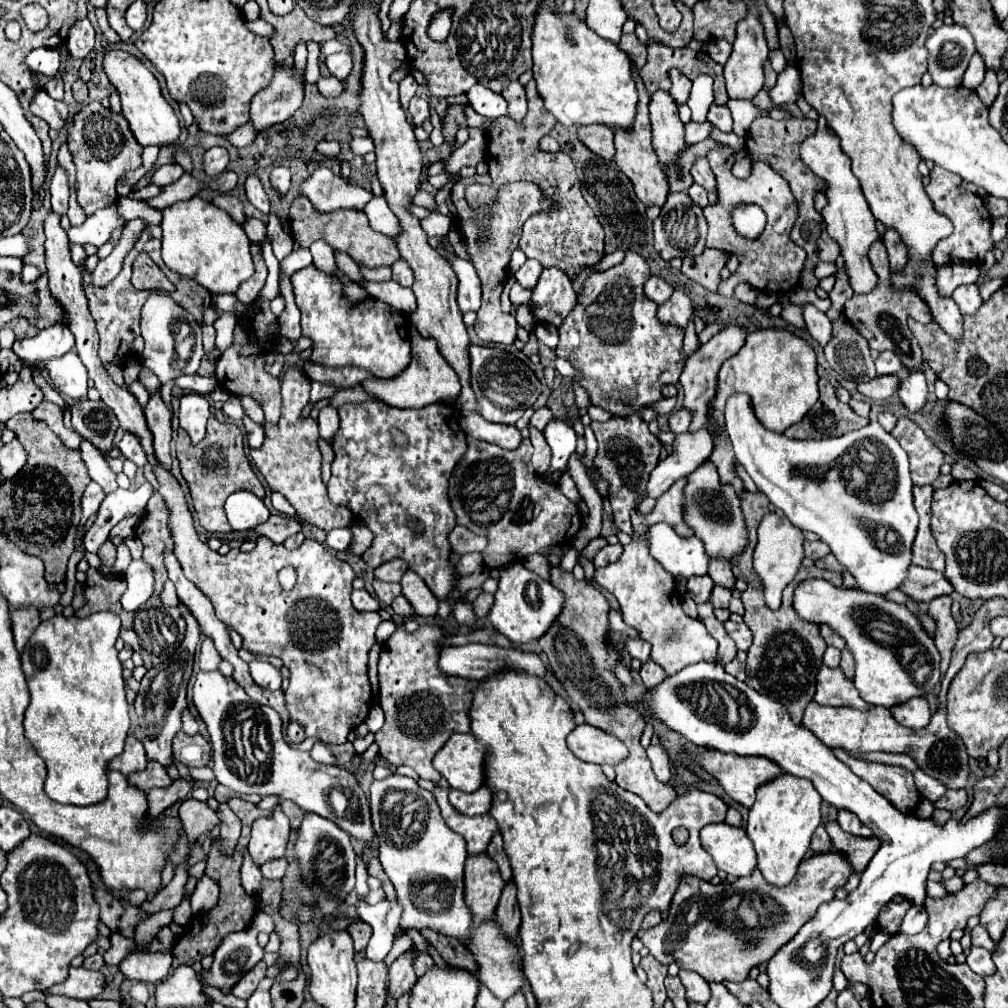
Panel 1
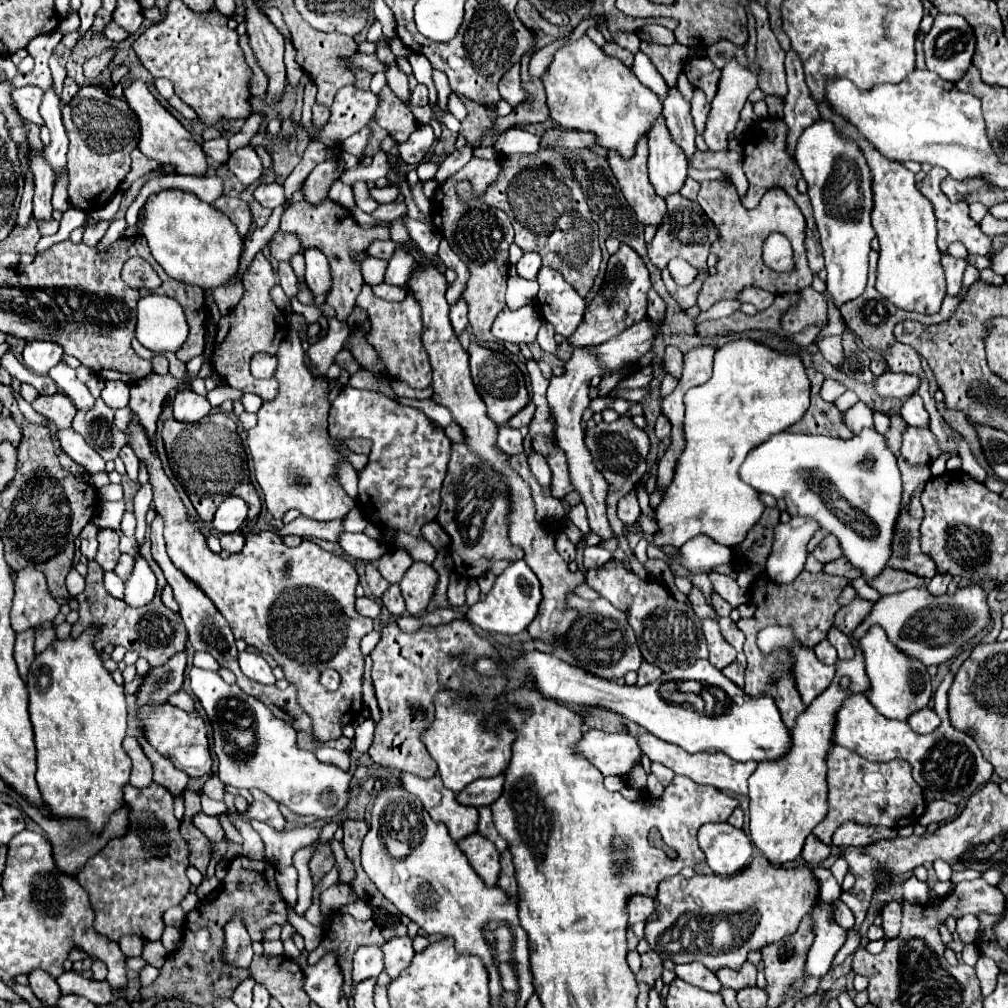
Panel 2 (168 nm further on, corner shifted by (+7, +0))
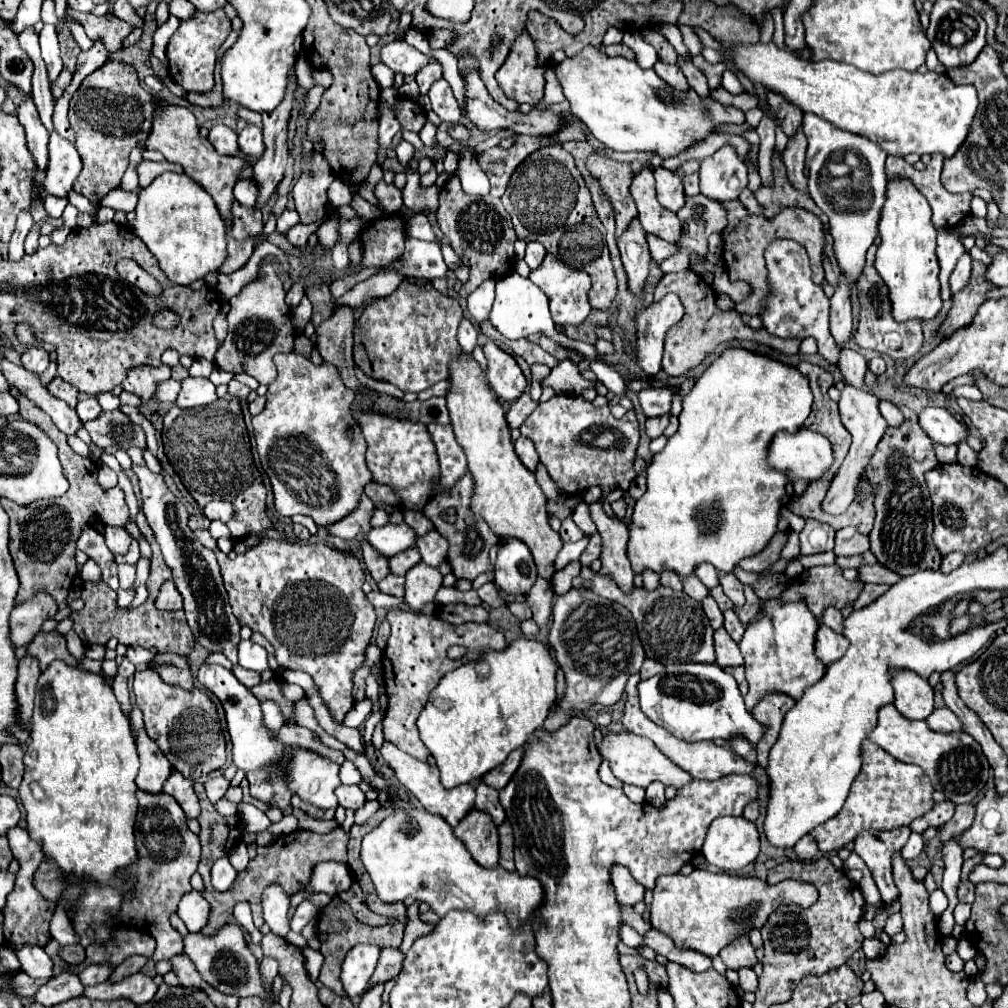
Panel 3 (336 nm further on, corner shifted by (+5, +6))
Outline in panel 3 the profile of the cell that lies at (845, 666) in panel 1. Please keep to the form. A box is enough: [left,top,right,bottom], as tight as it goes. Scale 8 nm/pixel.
[822,608,844,634]

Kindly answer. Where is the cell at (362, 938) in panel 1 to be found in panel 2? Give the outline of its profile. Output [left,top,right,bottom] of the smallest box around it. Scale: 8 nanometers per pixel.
[308,912,386,1000]

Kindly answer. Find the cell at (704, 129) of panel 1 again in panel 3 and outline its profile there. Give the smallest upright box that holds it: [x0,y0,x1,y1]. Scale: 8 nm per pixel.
[700,144,746,200]

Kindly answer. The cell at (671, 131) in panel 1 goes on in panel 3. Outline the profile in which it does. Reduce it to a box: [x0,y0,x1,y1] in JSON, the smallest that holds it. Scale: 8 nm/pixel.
[654,166,686,212]

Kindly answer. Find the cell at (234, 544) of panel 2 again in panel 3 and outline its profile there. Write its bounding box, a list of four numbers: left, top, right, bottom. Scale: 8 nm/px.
[208,522,240,544]

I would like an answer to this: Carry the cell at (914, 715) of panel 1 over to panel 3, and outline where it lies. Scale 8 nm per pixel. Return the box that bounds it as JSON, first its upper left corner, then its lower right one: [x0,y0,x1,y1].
[926,708,962,732]

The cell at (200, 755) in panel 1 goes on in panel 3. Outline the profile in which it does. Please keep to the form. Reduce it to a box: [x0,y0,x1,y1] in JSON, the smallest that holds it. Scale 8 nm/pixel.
[134,670,228,780]

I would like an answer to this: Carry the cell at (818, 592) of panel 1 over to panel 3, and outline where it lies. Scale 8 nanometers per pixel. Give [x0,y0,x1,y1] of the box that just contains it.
[890,670,934,720]

